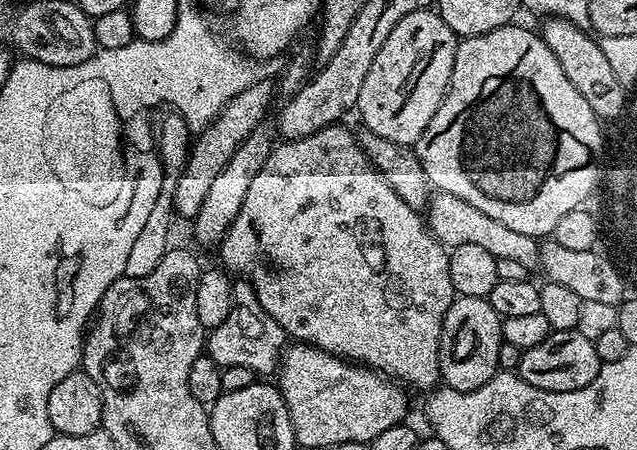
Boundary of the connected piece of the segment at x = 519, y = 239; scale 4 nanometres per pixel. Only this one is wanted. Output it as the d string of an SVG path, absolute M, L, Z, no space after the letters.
M441 192L431 193L430 201L424 210L424 221L429 226L430 233L447 248L460 244L476 244L479 248L492 252L492 256L496 259L516 260L518 263L524 264L524 268L528 272L539 269L539 239L524 236L524 232L515 232L512 228L507 228L505 224L500 224L500 220L492 220L492 216L484 216L484 212L480 212L480 208L472 208L472 204L468 204L456 196Z

